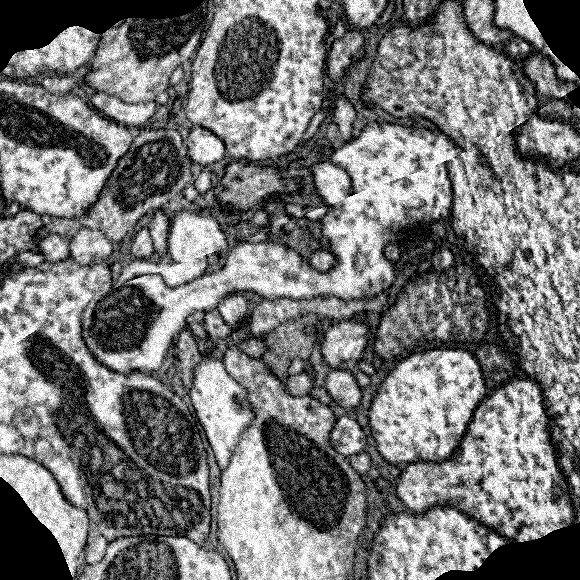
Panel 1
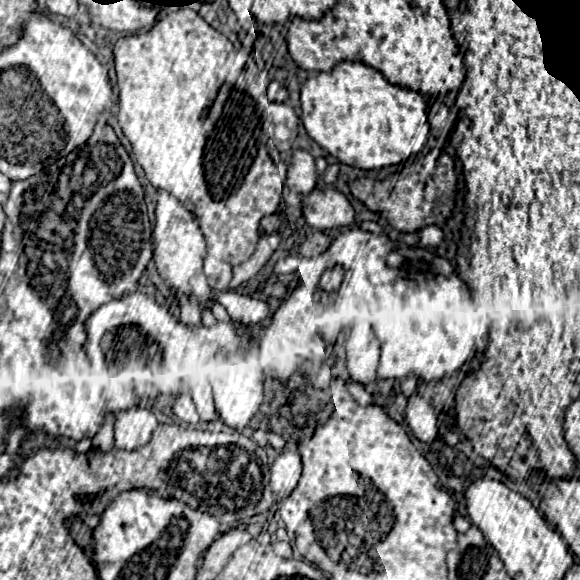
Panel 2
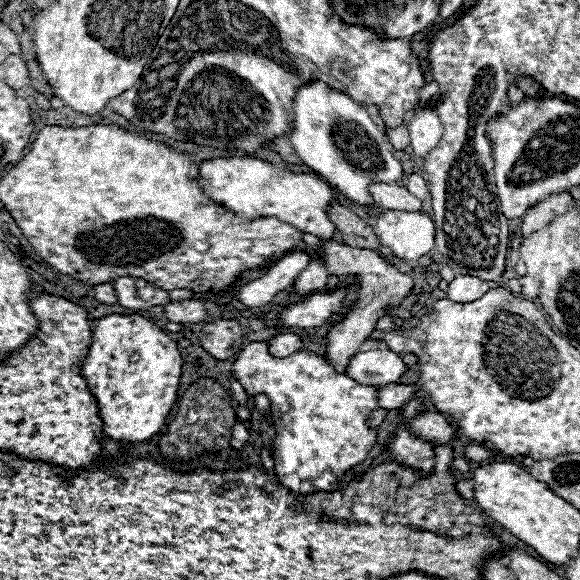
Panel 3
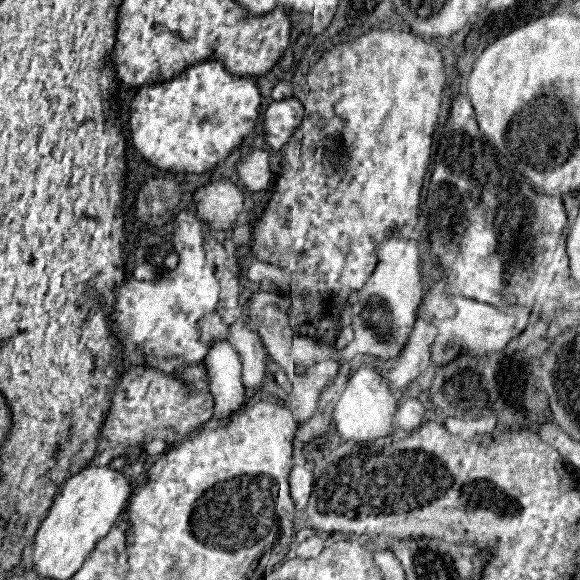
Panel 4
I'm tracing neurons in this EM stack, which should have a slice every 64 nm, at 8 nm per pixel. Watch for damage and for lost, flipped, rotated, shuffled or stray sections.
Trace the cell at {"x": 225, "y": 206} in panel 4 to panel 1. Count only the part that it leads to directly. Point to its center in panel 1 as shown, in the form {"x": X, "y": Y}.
{"x": 343, "y": 345}

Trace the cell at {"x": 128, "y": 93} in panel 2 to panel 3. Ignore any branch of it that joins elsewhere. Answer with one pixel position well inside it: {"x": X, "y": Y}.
{"x": 97, "y": 210}

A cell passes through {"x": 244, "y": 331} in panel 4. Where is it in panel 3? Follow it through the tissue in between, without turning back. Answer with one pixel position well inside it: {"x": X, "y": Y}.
{"x": 474, "y": 355}

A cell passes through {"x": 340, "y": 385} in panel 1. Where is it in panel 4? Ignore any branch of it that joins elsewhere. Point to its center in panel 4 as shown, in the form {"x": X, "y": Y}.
{"x": 253, "y": 171}

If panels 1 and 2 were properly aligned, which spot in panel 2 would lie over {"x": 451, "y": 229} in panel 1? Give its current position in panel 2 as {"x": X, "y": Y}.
{"x": 457, "y": 260}

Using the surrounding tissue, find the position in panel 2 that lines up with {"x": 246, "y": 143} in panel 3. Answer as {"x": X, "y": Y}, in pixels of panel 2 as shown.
{"x": 143, "y": 253}

